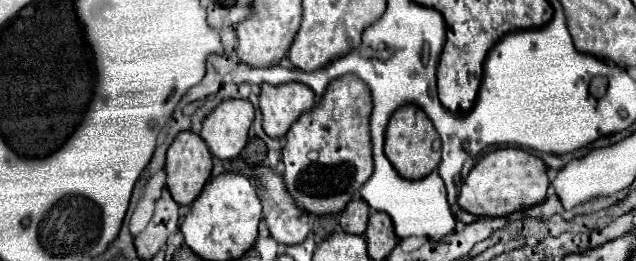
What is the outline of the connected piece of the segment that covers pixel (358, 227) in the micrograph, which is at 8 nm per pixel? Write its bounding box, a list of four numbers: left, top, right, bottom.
[338,197,370,235]

